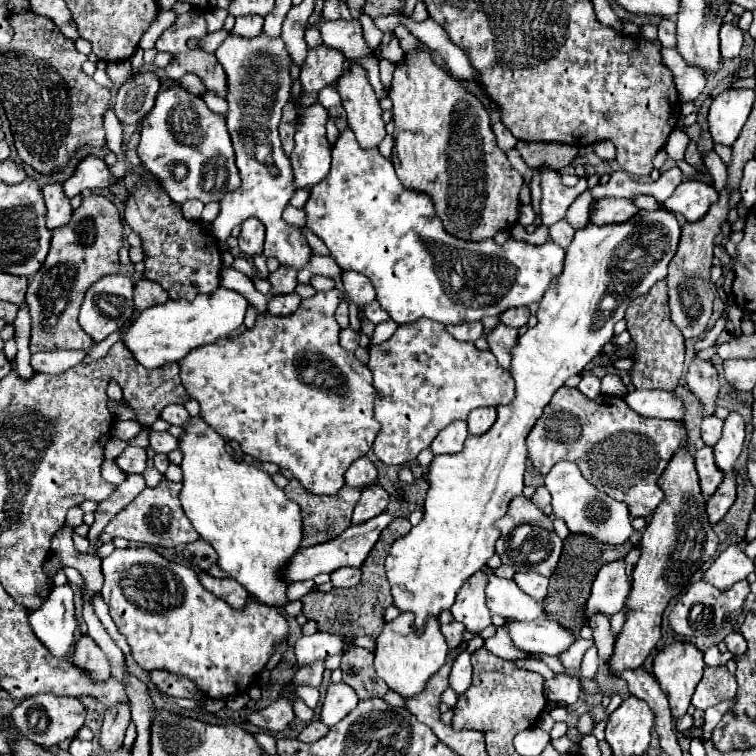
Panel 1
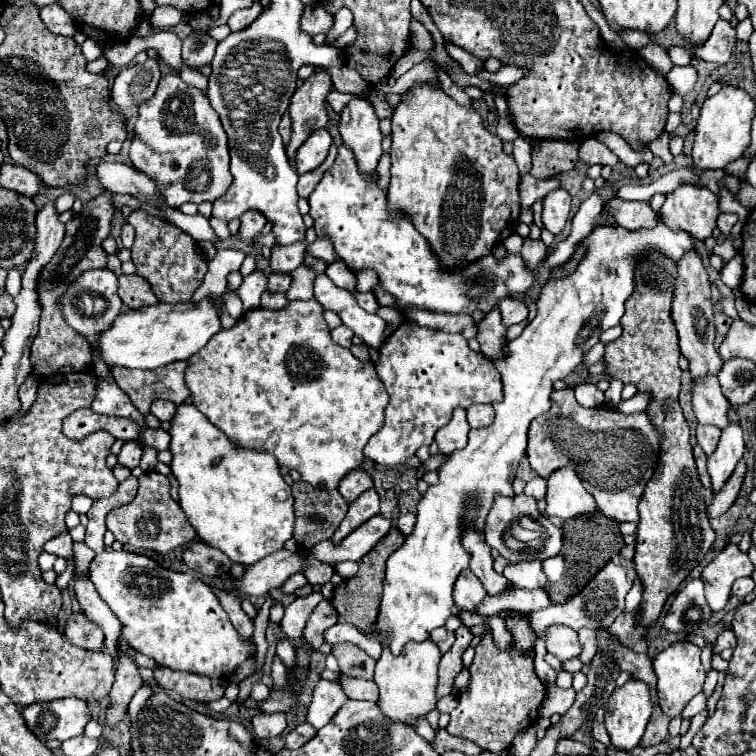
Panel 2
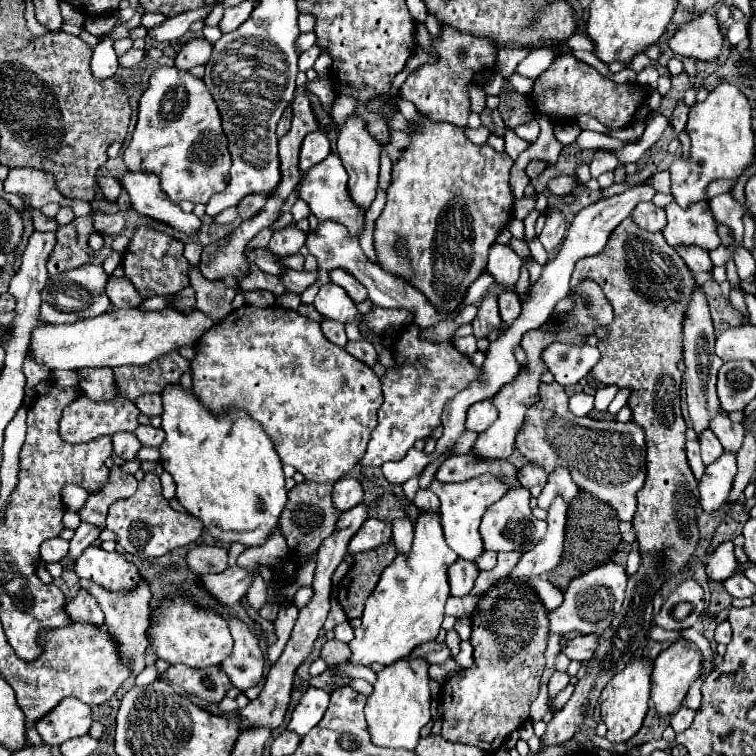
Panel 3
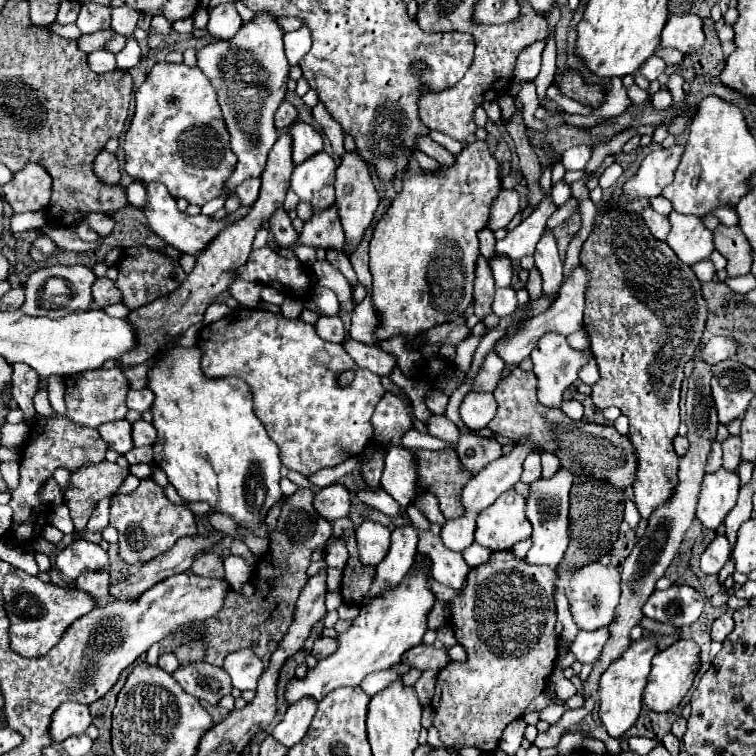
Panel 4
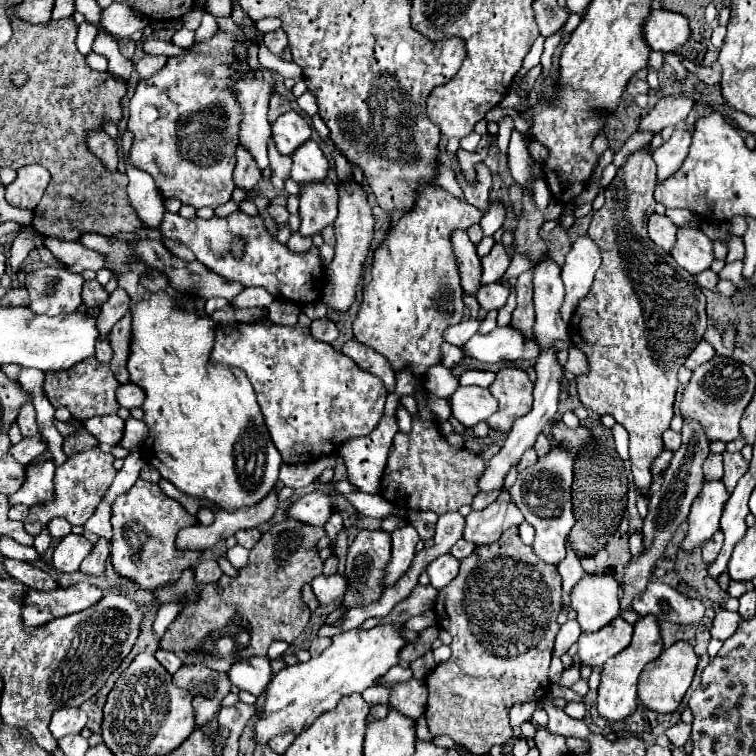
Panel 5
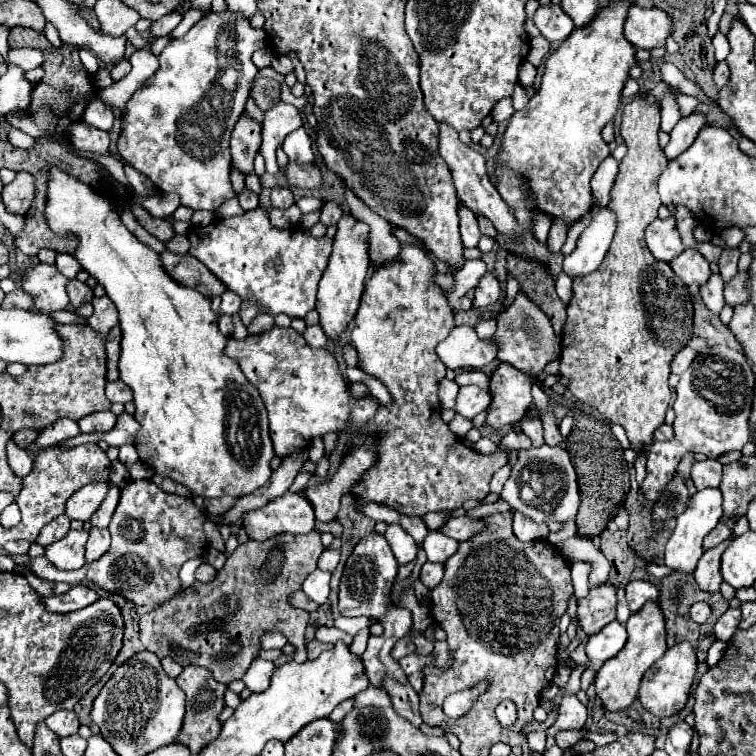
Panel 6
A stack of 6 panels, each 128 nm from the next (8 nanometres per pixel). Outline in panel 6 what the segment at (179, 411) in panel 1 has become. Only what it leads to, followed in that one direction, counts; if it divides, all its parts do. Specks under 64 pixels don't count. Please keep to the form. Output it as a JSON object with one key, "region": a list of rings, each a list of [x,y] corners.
{"region":[[[116,380],[116,382],[108,382],[106,384],[106,396],[110,402],[132,402],[134,398],[134,392],[130,386],[126,386],[122,380]]]}

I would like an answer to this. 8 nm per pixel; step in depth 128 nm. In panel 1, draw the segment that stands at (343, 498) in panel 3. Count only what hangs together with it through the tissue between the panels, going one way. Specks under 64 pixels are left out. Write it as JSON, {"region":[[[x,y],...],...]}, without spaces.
{"region":[[[364,456],[364,458],[358,458],[348,470],[346,470],[346,484],[348,486],[354,486],[354,488],[358,488],[358,486],[364,486],[364,484],[372,484],[374,480],[376,480],[376,476],[378,476],[378,470],[376,470],[376,466]]]}

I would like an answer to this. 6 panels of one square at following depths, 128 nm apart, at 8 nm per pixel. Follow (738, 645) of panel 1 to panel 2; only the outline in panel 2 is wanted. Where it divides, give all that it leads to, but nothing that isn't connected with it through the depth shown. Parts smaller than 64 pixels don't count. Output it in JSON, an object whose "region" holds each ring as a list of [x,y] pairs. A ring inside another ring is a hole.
{"region":[[[724,630],[718,636],[718,642],[714,644],[713,654],[720,654],[724,648],[736,648],[736,634],[732,630]],[[713,668],[707,673],[705,682],[703,684],[702,691],[708,698],[713,694],[715,687],[718,682],[718,671],[714,670]]]}

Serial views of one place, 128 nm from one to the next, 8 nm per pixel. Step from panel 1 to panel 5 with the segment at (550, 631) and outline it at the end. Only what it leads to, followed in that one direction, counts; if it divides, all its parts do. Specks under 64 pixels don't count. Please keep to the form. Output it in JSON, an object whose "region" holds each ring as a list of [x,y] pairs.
{"region":[[[622,618],[612,620],[612,624],[606,624],[600,632],[592,634],[580,634],[578,638],[578,656],[584,664],[592,668],[602,668],[602,664],[622,652],[632,638],[634,626],[628,624]]]}

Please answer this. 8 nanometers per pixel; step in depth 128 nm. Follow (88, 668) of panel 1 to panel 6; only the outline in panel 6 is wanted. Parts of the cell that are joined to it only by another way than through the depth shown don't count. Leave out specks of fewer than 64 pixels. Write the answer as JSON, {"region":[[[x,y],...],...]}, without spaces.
{"region":[[[92,528],[90,538],[86,542],[86,562],[94,562],[94,560],[102,558],[108,548],[110,548],[110,532]]]}

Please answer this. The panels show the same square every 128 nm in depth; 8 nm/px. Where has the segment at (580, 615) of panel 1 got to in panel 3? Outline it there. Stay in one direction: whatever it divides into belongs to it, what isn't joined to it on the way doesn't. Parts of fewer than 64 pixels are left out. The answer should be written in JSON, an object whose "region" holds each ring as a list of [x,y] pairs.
{"region":[[[580,492],[580,496],[570,504],[568,510],[568,522],[566,522],[566,540],[564,540],[564,554],[552,572],[548,572],[548,580],[556,584],[556,588],[566,590],[570,580],[594,570],[596,566],[610,560],[612,552],[616,552],[616,546],[622,542],[622,536],[618,532],[618,518],[612,508],[606,504],[600,504],[594,496],[588,496],[586,492]]]}

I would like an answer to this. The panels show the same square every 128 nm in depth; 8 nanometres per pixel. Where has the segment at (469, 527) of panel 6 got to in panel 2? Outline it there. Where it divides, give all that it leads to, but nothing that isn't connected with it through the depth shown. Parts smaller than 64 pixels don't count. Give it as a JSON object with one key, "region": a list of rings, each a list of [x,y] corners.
{"region":[[[520,494],[520,496],[496,496],[494,506],[488,514],[488,532],[486,532],[486,544],[490,548],[496,548],[502,556],[506,556],[510,560],[510,550],[504,546],[504,540],[498,538],[498,534],[508,532],[510,524],[516,522],[522,516],[530,516],[532,520],[540,520],[542,514],[536,508],[536,500]]]}

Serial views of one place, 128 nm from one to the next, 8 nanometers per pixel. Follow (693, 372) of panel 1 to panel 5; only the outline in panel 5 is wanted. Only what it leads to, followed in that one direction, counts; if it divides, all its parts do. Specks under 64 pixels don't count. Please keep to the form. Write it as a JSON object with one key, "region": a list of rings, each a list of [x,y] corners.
{"region":[[[722,452],[722,454],[724,454],[724,478],[722,478],[722,482],[726,484],[728,492],[732,492],[736,482],[748,470],[748,464],[744,462],[740,452]]]}

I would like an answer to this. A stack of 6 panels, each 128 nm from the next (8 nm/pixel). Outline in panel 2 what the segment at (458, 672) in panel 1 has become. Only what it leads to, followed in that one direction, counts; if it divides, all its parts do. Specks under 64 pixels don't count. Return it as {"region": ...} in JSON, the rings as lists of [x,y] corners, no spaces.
{"region":[[[464,668],[454,680],[454,694],[460,696],[464,690],[468,690],[468,684],[470,684],[470,670]]]}

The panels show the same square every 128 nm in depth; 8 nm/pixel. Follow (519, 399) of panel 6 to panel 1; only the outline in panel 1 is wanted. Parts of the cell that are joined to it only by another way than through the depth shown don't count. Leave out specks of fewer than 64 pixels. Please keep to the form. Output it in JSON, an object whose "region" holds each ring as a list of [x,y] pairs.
{"region":[[[562,386],[528,434],[526,446],[528,458],[538,472],[546,474],[556,462],[570,460],[578,464],[596,488],[614,500],[626,502],[632,508],[632,516],[646,518],[664,500],[658,478],[686,438],[688,430],[684,422],[644,418],[624,398],[600,394],[592,400],[580,394],[578,388]]]}

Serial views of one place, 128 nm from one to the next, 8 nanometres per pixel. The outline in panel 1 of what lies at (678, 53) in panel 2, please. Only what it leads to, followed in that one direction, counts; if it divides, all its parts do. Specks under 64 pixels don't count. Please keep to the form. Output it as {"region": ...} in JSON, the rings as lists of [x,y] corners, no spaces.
{"region":[[[662,18],[658,24],[658,40],[662,46],[674,48],[676,46],[676,22],[670,18]]]}

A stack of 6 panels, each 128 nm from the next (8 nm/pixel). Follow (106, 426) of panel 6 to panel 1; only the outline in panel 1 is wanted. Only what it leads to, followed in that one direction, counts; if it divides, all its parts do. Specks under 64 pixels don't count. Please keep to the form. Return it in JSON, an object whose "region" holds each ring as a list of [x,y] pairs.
{"region":[[[128,446],[118,458],[116,464],[126,472],[126,474],[142,474],[146,470],[146,450],[144,448],[136,448],[136,446]]]}

